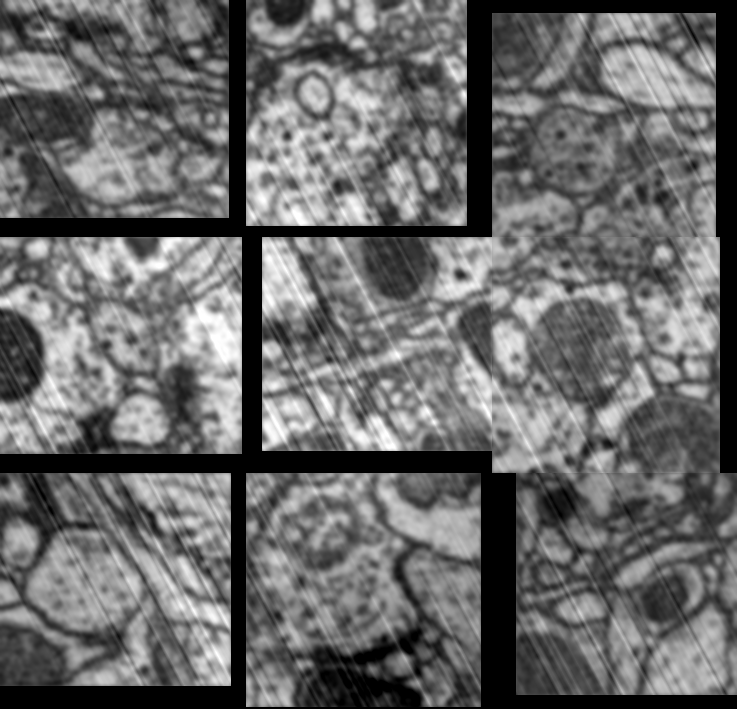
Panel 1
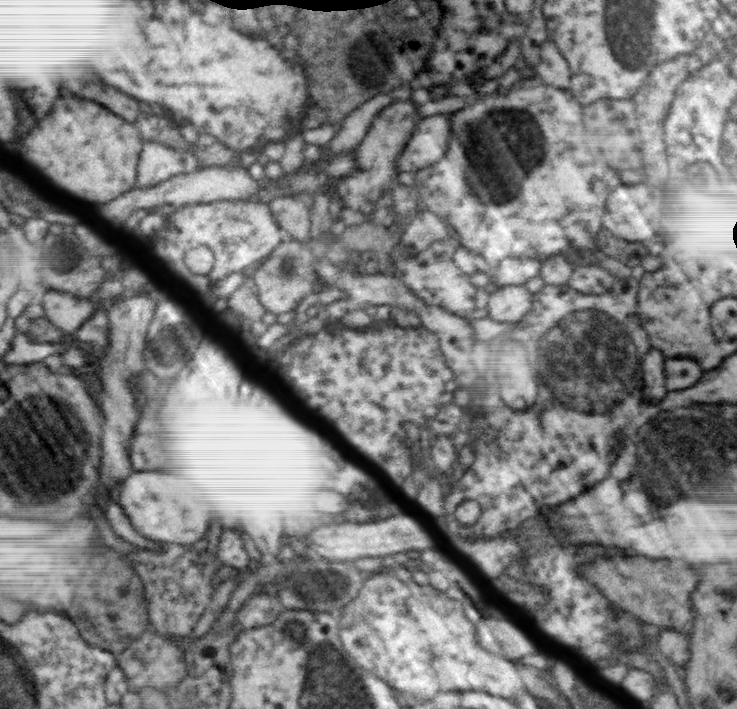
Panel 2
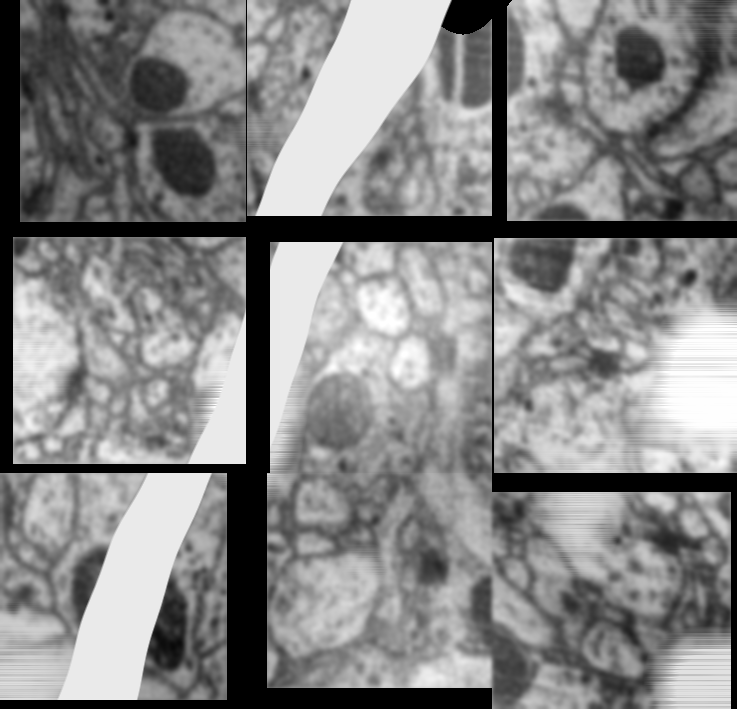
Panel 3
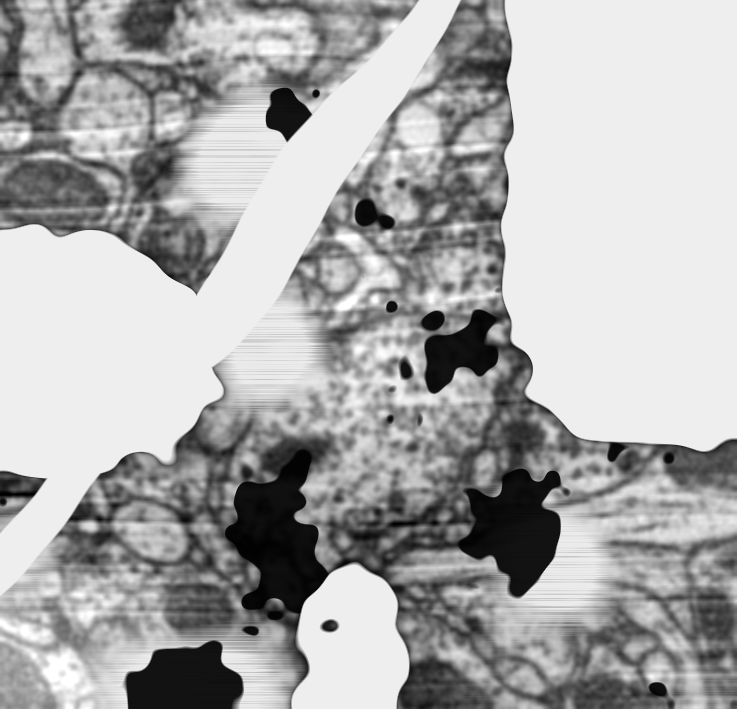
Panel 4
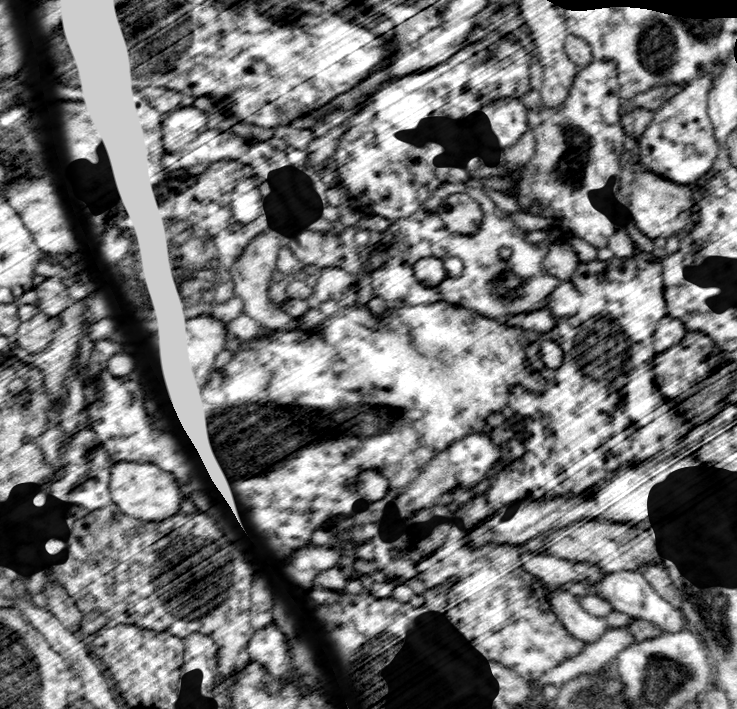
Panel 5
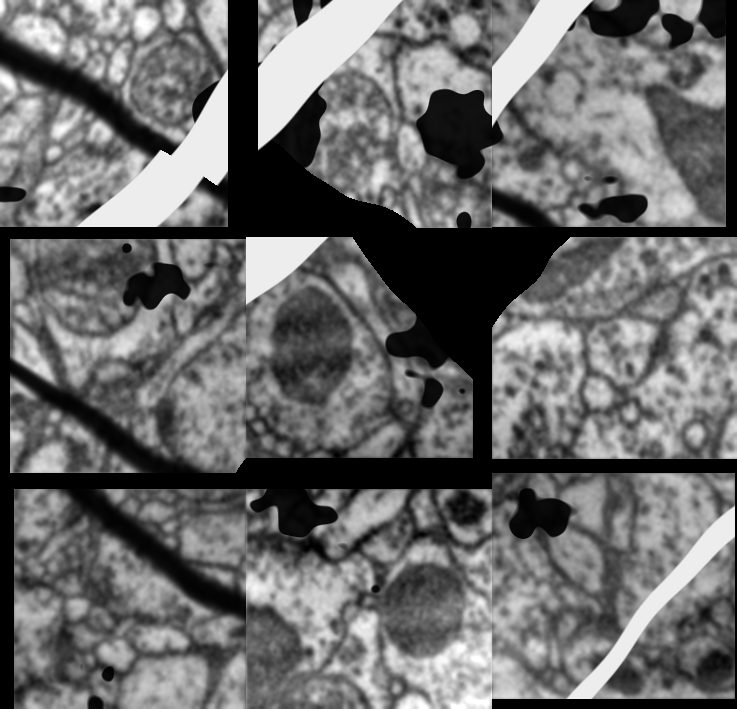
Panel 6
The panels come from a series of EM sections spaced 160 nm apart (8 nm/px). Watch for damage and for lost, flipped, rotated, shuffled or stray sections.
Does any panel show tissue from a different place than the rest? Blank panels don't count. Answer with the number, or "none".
3

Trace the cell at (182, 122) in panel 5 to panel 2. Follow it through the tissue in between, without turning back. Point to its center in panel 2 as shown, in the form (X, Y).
(156, 163)

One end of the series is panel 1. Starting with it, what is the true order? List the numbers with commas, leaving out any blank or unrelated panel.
1, 2, 4, 5, 6

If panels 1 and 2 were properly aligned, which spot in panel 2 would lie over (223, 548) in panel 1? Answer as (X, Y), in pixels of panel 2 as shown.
(218, 123)

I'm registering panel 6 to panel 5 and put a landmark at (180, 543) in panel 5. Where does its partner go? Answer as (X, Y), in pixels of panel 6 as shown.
(418, 638)

